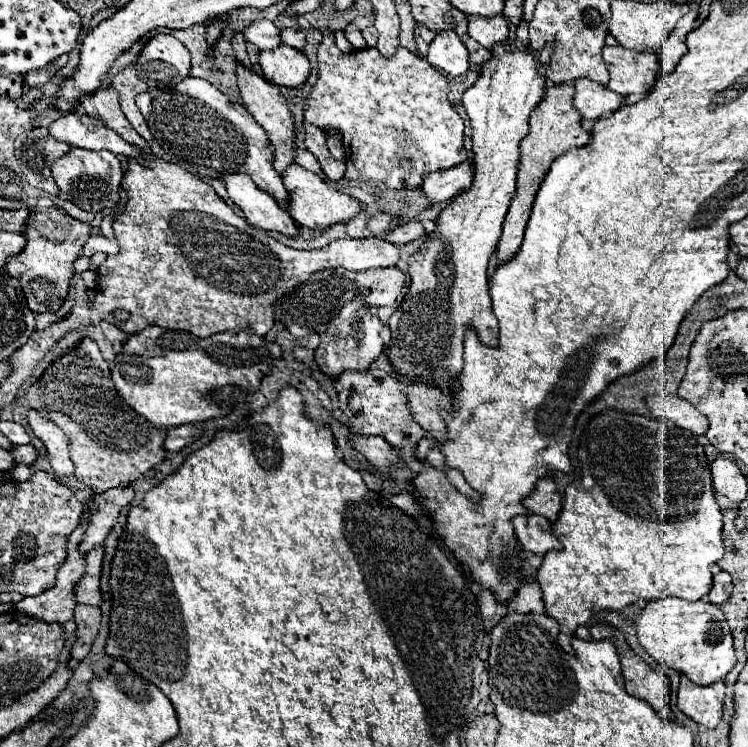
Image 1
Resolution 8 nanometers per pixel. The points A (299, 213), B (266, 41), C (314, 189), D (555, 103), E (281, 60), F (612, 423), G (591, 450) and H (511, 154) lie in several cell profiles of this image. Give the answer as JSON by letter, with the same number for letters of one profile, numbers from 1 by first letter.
{"A":1,"B":2,"C":1,"D":3,"E":4,"F":5,"G":5,"H":6}

